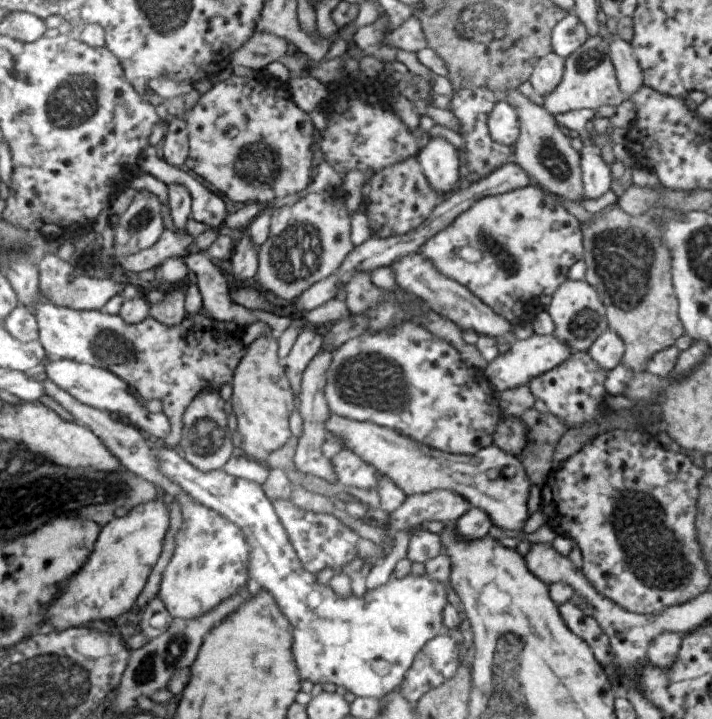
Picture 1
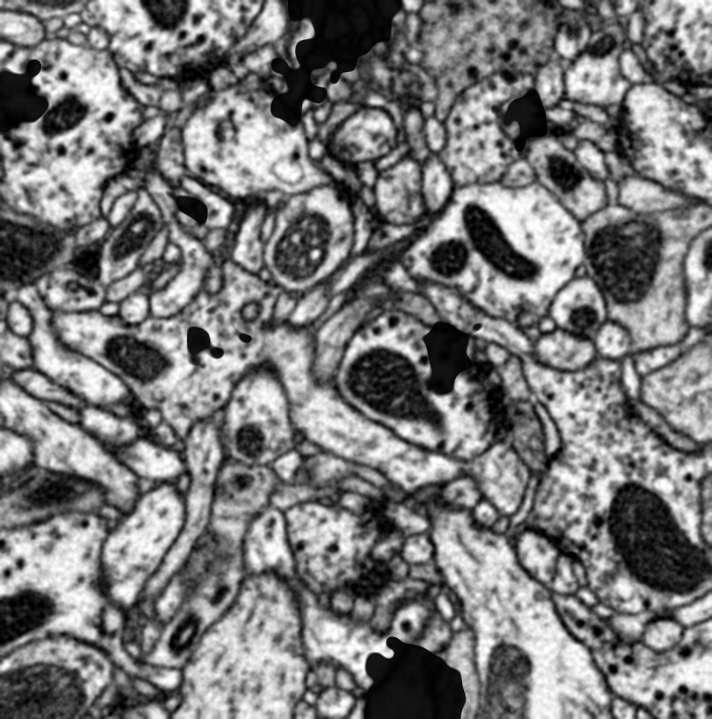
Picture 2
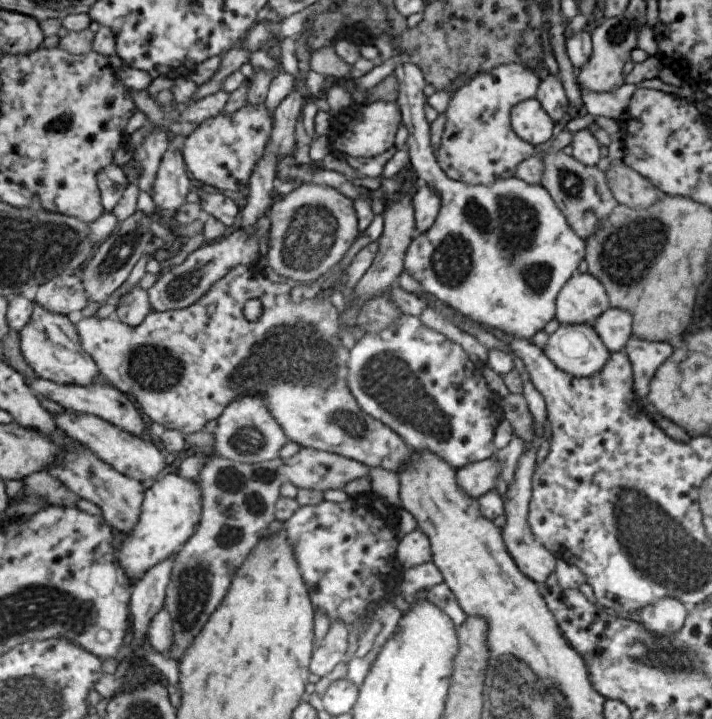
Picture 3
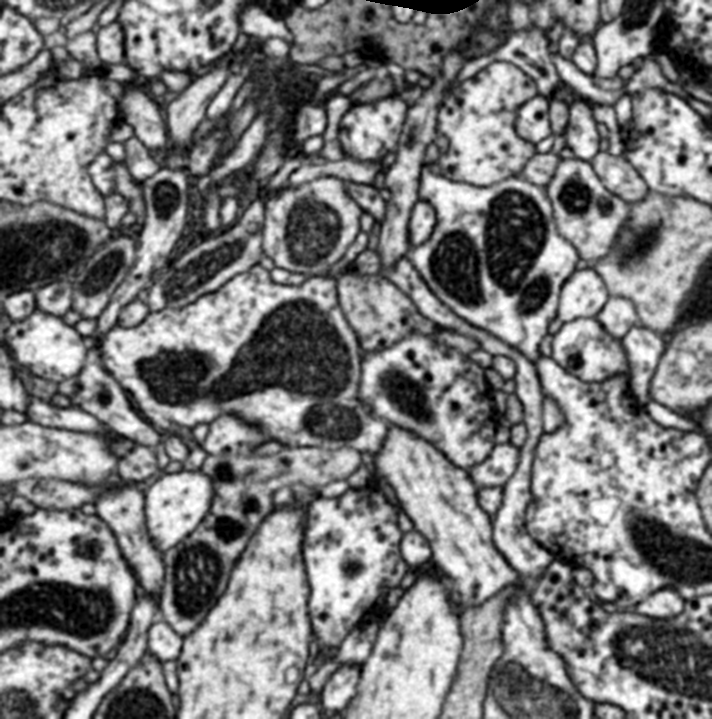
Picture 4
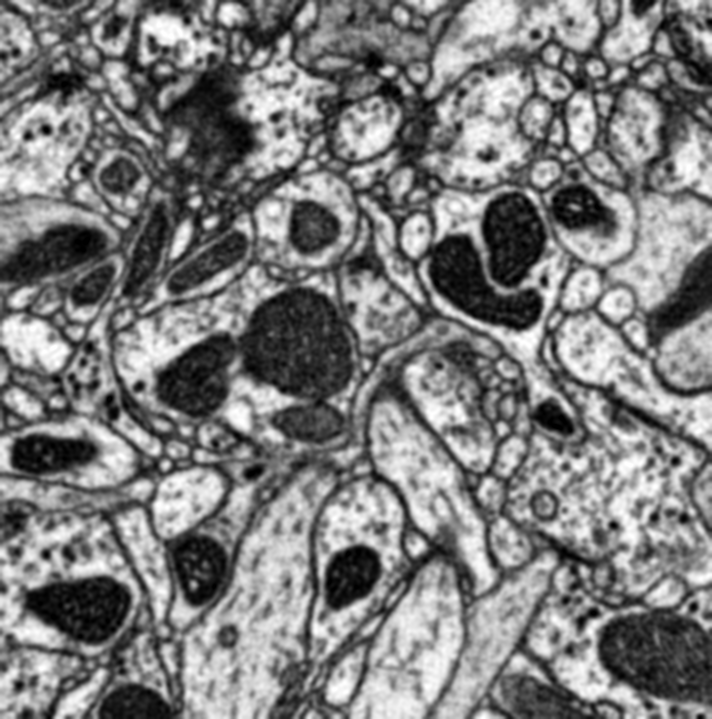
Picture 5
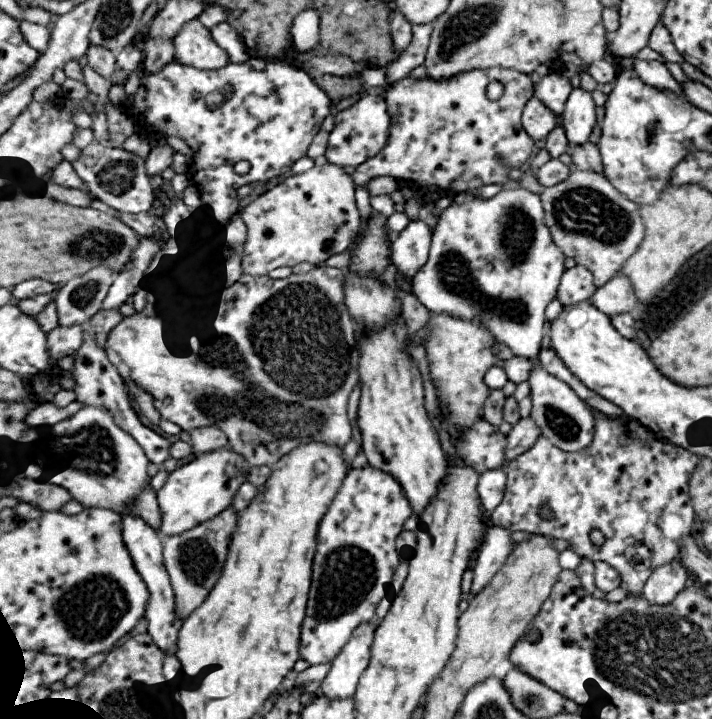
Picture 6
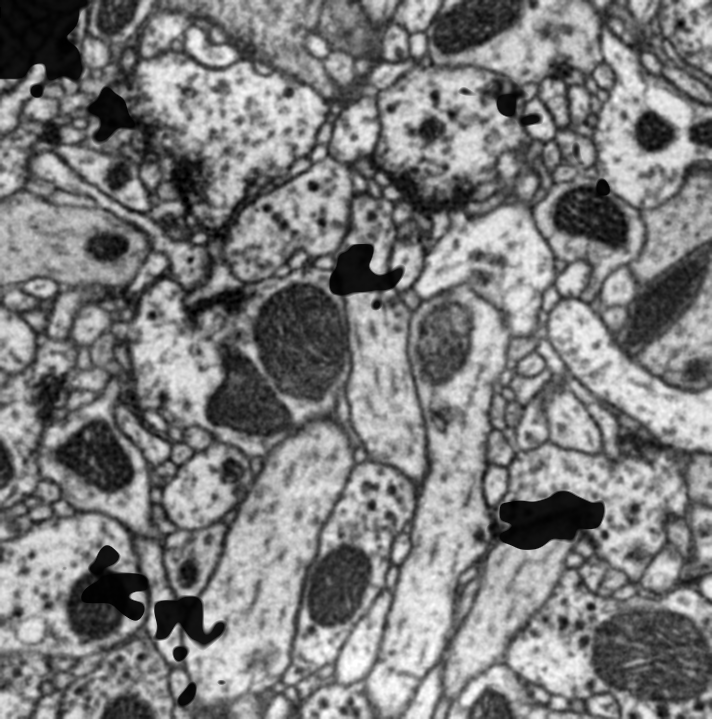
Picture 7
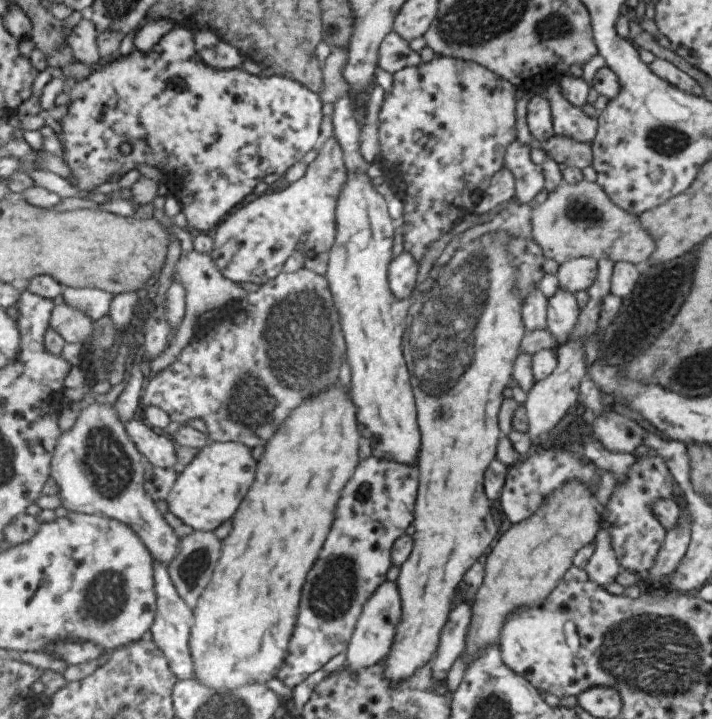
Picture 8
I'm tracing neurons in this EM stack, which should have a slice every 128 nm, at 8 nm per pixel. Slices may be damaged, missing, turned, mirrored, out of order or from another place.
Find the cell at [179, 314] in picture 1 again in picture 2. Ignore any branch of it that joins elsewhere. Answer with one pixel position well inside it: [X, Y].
[182, 291]

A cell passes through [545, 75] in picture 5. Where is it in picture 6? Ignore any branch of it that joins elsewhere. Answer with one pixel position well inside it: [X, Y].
[555, 90]

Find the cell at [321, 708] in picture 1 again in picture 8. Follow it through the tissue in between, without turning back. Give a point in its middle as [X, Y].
[371, 644]

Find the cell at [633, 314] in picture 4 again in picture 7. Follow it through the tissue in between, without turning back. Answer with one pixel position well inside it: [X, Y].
[619, 291]

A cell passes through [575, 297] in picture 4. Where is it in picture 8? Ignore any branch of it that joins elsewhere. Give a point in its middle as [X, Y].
[579, 274]

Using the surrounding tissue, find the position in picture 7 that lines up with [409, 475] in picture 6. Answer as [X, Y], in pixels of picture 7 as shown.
[409, 475]

